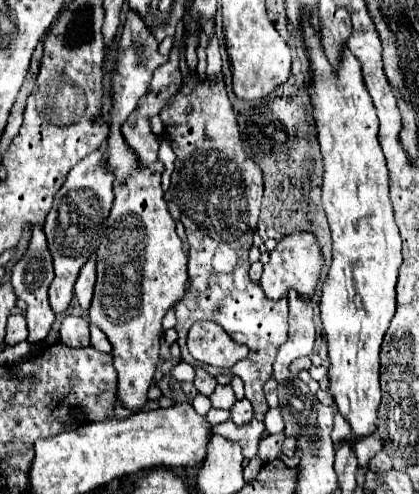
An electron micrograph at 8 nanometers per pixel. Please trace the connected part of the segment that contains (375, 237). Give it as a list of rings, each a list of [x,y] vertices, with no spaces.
[[[304,21],[306,49],[310,51],[310,73],[312,73],[312,107],[318,127],[318,143],[324,157],[324,183],[322,183],[322,205],[332,231],[332,263],[328,277],[320,293],[320,317],[324,333],[328,337],[328,355],[332,367],[328,371],[330,391],[336,399],[336,407],[342,417],[350,423],[356,439],[376,431],[376,413],[380,405],[380,345],[390,319],[396,313],[396,281],[402,265],[402,239],[394,221],[394,209],[388,195],[388,169],[386,159],[378,143],[378,117],[372,105],[372,97],[364,85],[364,77],[358,59],[344,49],[338,73],[326,59],[322,45],[308,21]]]

